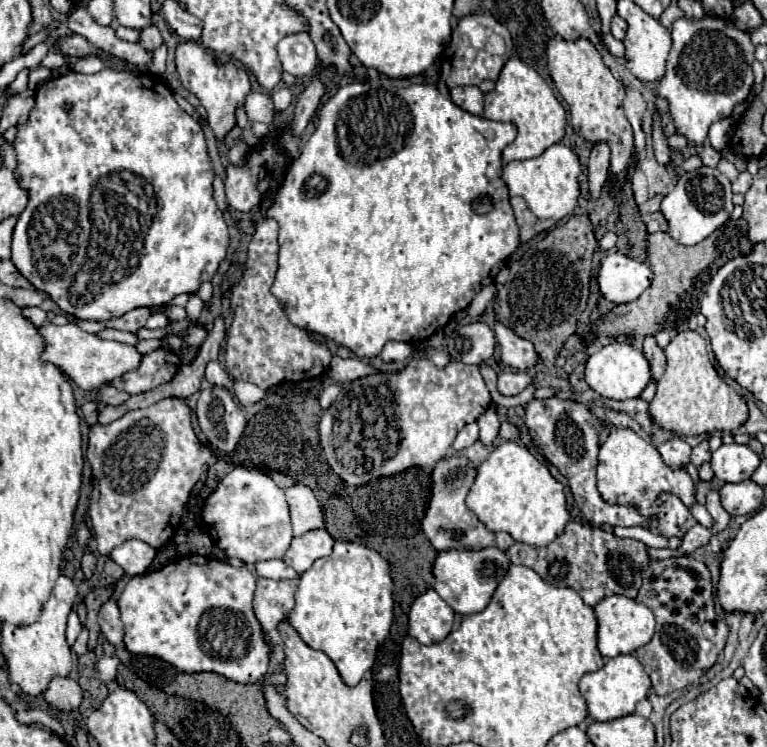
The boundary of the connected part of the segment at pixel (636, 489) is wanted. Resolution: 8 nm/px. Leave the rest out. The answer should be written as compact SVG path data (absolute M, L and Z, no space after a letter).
M613 429L599 451L599 465L597 465L597 489L607 503L617 505L633 505L639 507L641 513L649 515L657 507L657 497L661 493L675 493L683 499L687 507L695 501L695 487L687 473L687 469L671 469L663 463L659 451L639 437L631 429Z

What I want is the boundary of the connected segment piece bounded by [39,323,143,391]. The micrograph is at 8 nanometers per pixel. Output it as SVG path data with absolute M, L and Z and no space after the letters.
M47 323L39 327L39 333L45 339L45 353L41 355L43 361L49 361L57 365L69 379L73 379L81 389L101 389L103 385L109 385L115 377L121 377L123 373L137 369L143 355L137 351L135 345L119 343L119 341L107 341L97 335L85 333L75 323L57 327L53 323Z

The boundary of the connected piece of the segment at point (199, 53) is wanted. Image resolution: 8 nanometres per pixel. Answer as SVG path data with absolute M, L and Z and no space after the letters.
M185 41L177 45L177 73L179 73L179 81L183 83L183 87L197 95L197 99L201 101L201 105L207 109L209 115L209 125L215 133L215 137L221 141L227 131L235 125L235 107L239 103L245 101L245 95L249 93L251 85L249 85L249 77L243 69L237 69L235 65L227 63L227 65L217 65L207 53L205 49L195 43L195 41Z

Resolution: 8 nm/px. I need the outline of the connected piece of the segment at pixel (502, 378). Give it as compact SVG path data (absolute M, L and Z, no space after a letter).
M503 371L499 375L497 389L499 389L501 395L517 395L517 393L521 393L531 383L533 383L533 377L529 373L525 373L525 371L517 371L517 373Z

